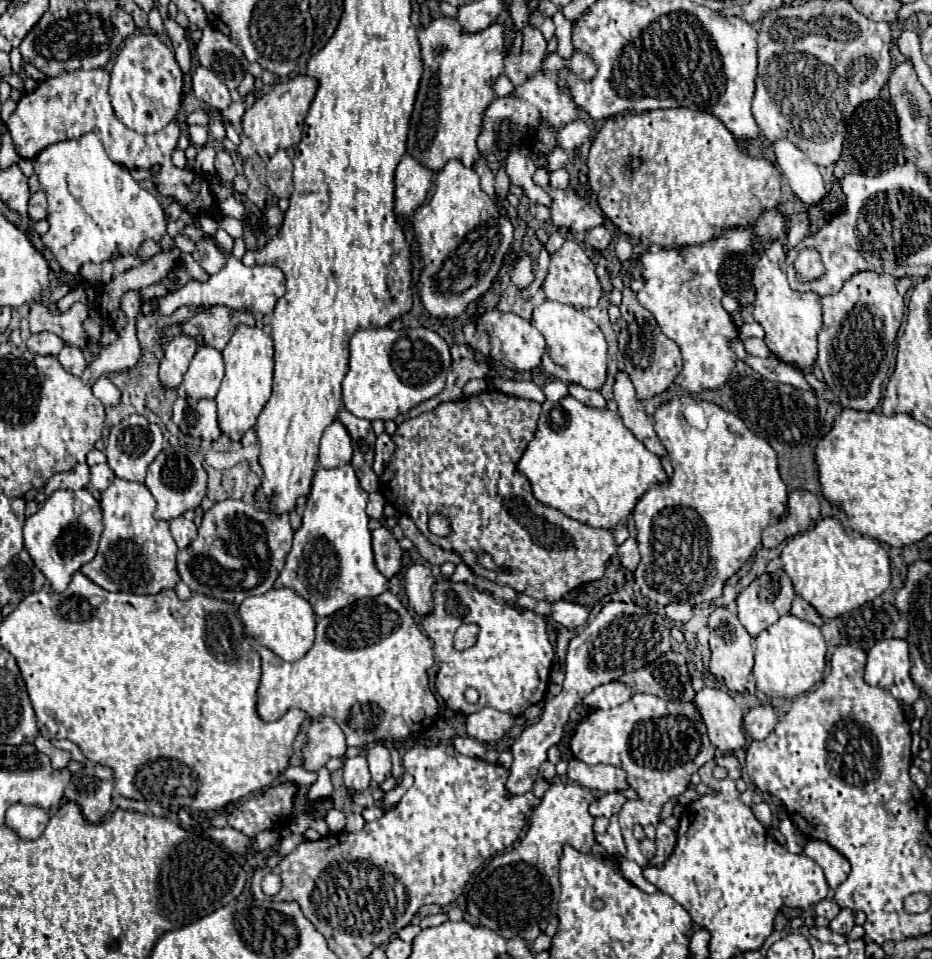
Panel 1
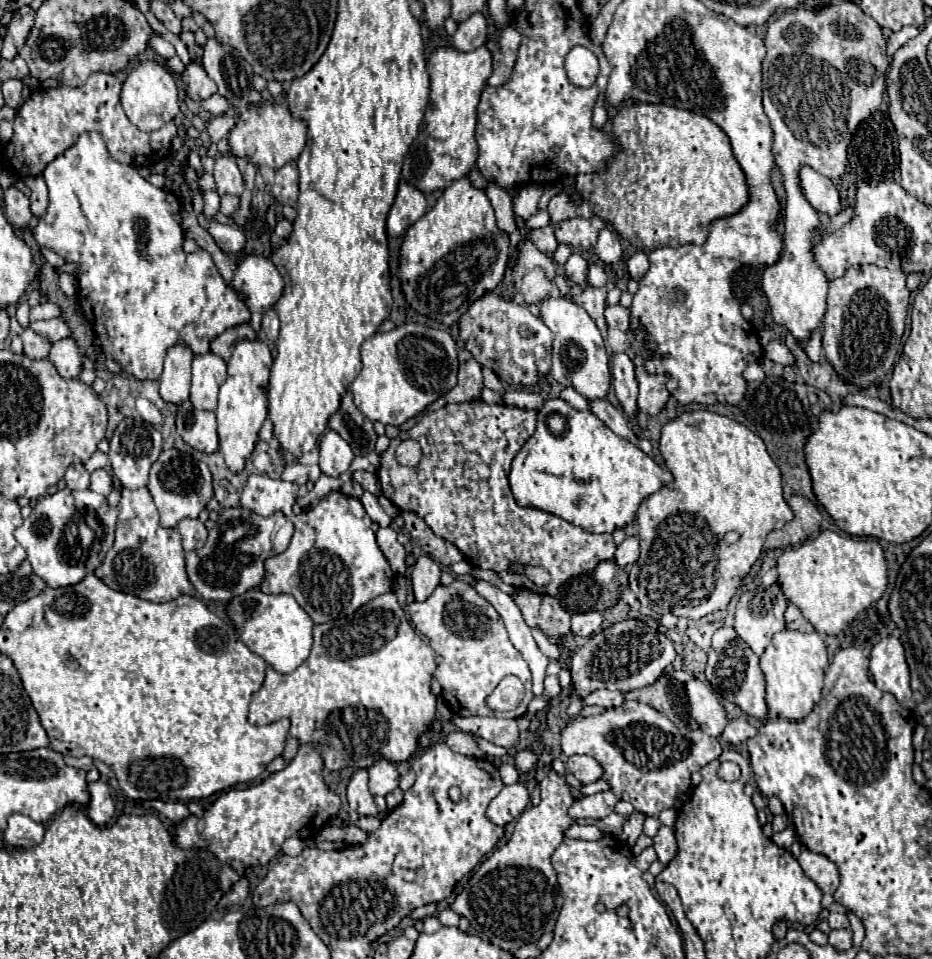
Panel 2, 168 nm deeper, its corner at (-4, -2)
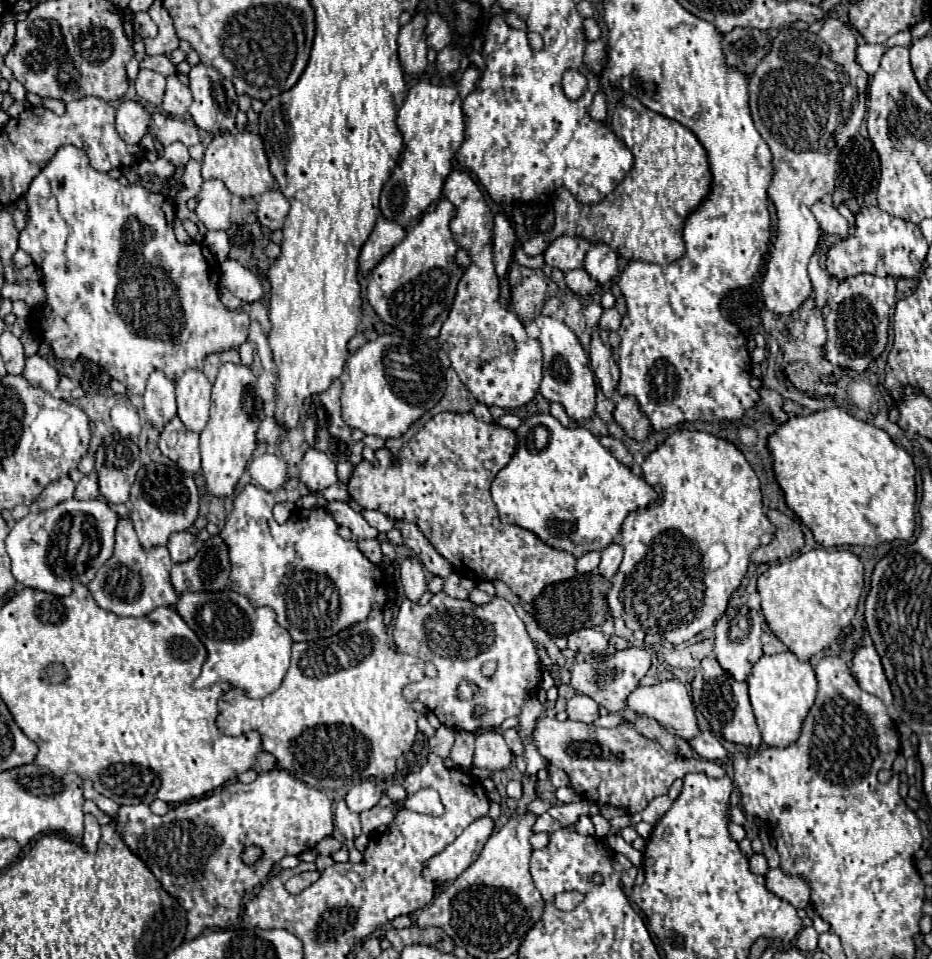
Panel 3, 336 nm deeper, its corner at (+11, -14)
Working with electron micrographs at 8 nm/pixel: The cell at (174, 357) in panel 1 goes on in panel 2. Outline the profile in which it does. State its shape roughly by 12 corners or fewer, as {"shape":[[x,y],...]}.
{"shape":[[172,346],[160,376],[164,402],[182,404],[190,390],[192,350]]}

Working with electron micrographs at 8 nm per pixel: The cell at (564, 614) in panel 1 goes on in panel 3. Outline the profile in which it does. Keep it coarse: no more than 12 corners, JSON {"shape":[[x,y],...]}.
{"shape":[[595,628],[567,636],[577,654],[605,654],[607,638]]}

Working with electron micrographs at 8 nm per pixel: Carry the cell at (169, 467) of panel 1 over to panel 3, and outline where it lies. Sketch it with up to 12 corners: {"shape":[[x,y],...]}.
{"shape":[[147,464],[131,486],[143,548],[165,546],[197,518],[193,478]]}

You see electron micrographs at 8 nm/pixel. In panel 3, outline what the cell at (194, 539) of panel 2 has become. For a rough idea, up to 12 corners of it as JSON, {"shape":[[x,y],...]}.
{"shape":[[177,532],[169,538],[171,560],[187,562],[197,554],[195,536]]}

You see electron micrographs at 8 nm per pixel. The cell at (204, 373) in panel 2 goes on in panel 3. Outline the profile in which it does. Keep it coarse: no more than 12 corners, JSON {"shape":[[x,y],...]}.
{"shape":[[201,370],[177,382],[177,416],[191,432],[209,420],[211,382]]}

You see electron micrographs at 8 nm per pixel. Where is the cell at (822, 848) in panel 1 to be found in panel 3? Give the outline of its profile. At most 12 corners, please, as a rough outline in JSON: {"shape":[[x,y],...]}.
{"shape":[[781,868],[765,874],[775,896],[795,908],[809,906],[809,884]]}

